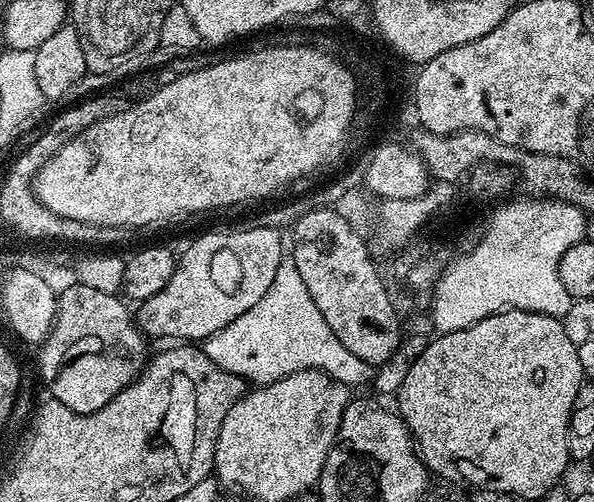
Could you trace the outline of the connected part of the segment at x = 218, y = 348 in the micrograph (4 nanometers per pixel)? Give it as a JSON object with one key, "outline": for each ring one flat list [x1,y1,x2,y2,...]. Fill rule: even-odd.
{"outline":[[291,259,278,265,272,286,260,302,207,338,201,348,217,367,246,380,251,379,257,385,271,384,285,375,309,369,321,370,348,387,370,384,375,374,374,366,355,357,339,342]]}

